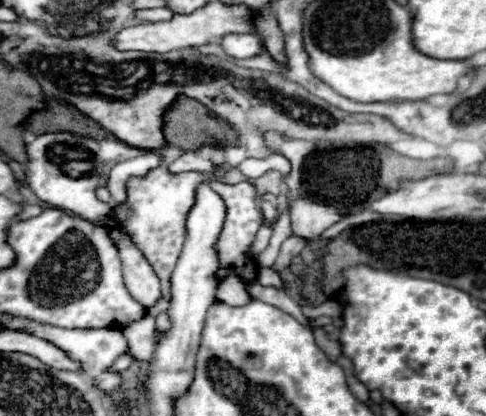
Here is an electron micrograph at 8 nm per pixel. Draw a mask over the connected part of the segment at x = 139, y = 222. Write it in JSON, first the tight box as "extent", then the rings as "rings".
{"extent":[114,165,202,273],"rings":[[[166,165],[152,169],[146,177],[132,177],[128,181],[128,201],[114,209],[116,221],[130,229],[130,237],[136,245],[152,245],[152,265],[156,273],[172,273],[178,253],[182,249],[182,241],[186,237],[186,229],[182,229],[182,221],[186,221],[186,213],[190,205],[194,205],[194,189],[198,181],[202,181],[202,173],[166,173]]]}

